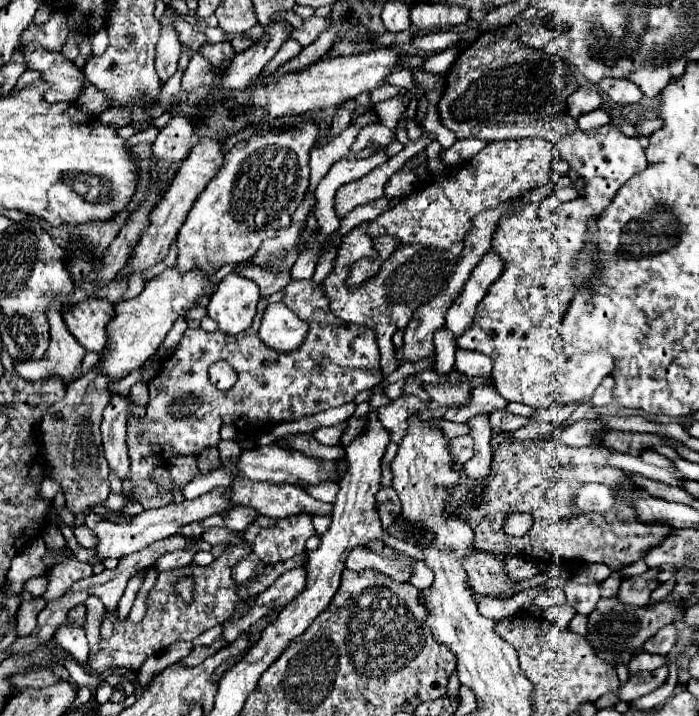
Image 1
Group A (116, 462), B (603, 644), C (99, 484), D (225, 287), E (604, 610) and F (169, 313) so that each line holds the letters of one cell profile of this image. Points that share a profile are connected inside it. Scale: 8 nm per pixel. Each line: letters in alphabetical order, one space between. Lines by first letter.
A
B E
C
D
F

